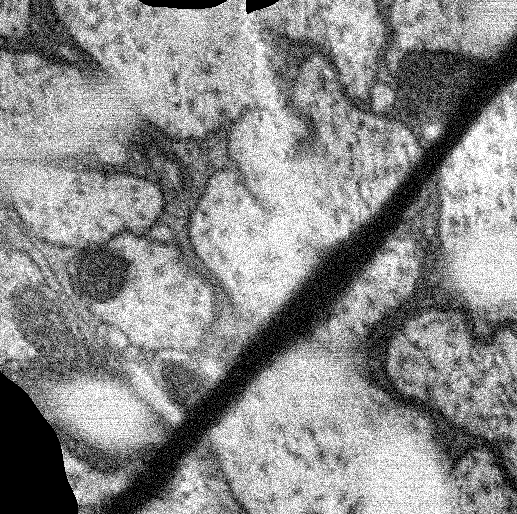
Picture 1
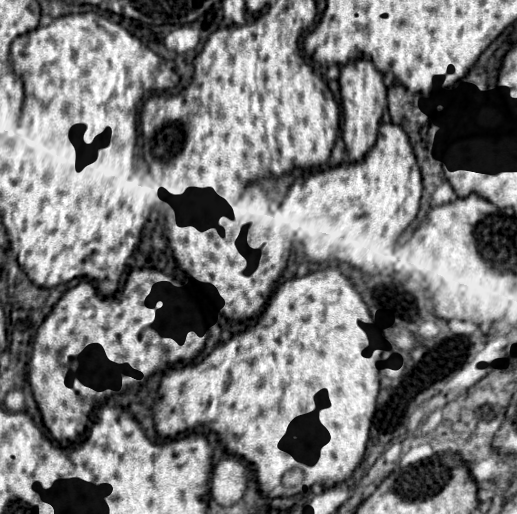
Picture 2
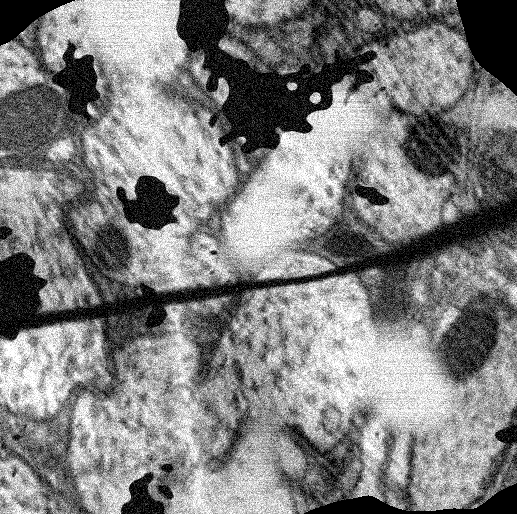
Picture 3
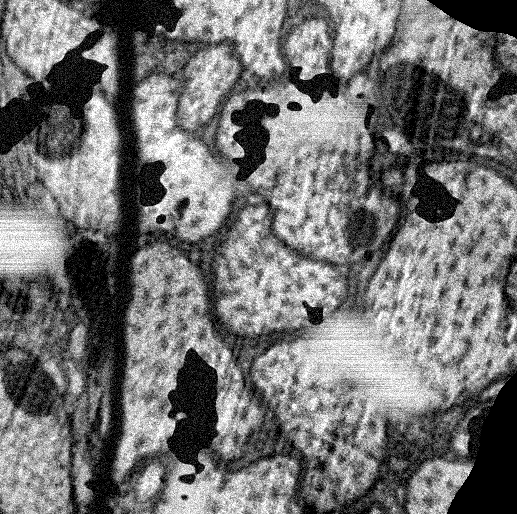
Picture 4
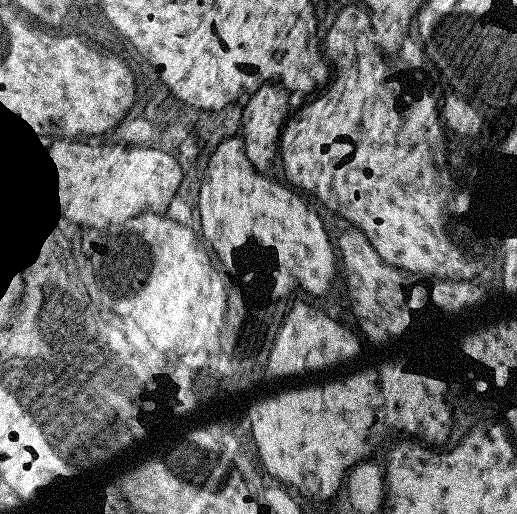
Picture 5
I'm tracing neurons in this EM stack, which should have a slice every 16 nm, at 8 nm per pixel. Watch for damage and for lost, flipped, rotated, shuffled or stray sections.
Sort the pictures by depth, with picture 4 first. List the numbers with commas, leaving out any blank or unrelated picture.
4, 1, 3, 2, 5

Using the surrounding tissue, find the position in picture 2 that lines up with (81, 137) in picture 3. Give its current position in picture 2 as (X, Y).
(210, 36)

